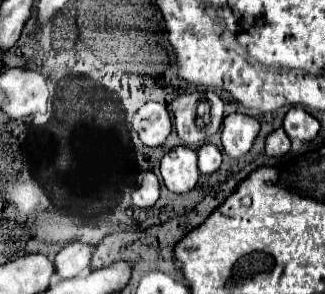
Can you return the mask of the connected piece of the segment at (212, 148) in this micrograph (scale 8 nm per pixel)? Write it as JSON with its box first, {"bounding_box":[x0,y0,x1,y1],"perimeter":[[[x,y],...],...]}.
{"bounding_box":[197,144,221,174],"perimeter":[[[203,144],[197,150],[199,156],[199,170],[203,174],[211,174],[221,166],[221,150],[215,144]]]}

